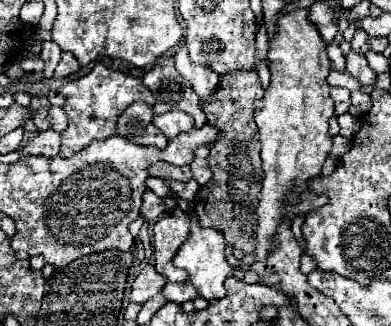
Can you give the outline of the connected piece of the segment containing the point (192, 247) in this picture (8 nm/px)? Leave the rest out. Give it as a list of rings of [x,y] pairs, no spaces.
[[[195,213],[191,217],[191,235],[179,247],[177,255],[173,257],[173,265],[175,267],[183,267],[189,273],[189,279],[193,281],[193,285],[199,289],[199,293],[207,301],[217,301],[217,299],[225,297],[223,283],[225,283],[225,279],[229,275],[233,275],[233,269],[229,267],[229,263],[225,259],[225,237],[223,237],[223,233],[219,229],[203,229],[197,223]]]

